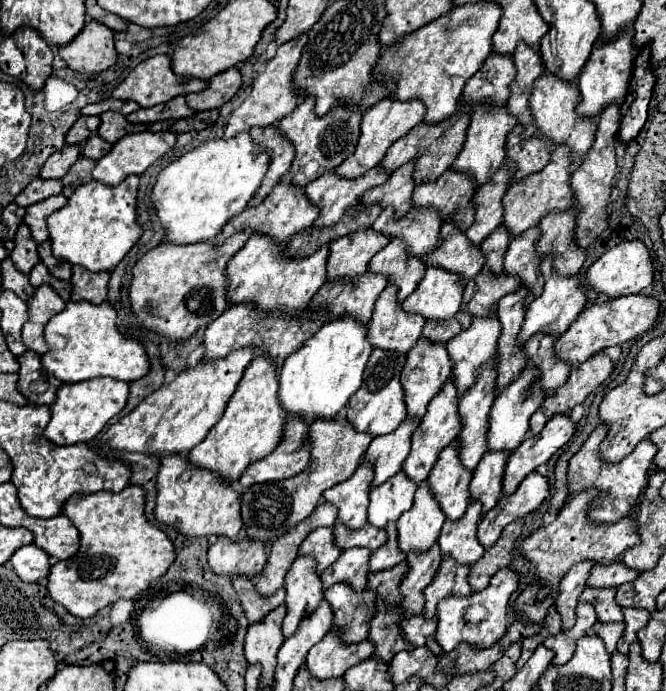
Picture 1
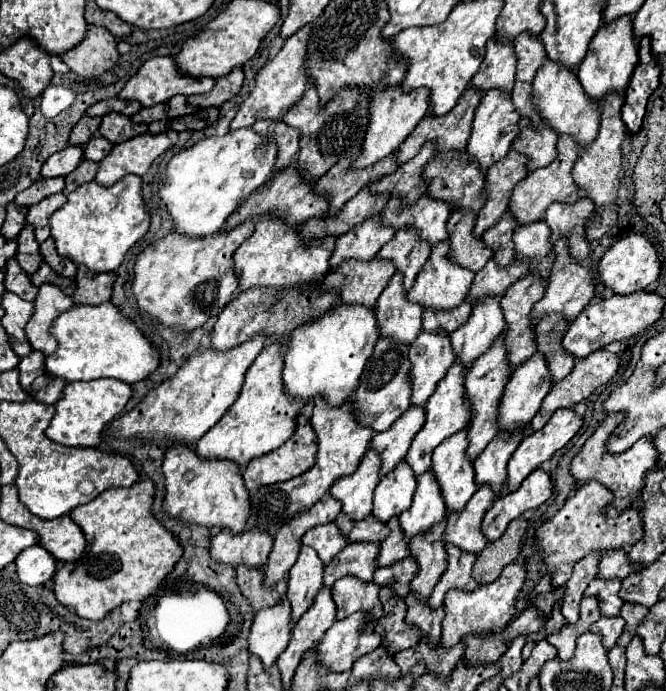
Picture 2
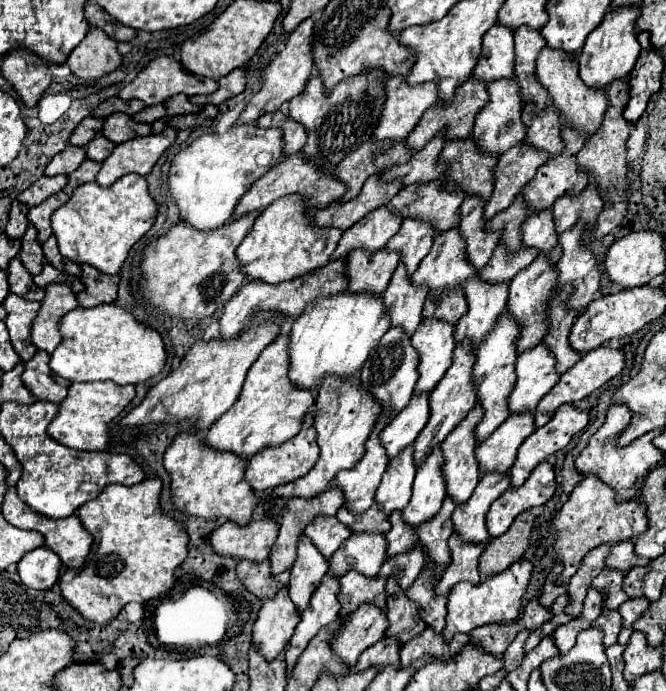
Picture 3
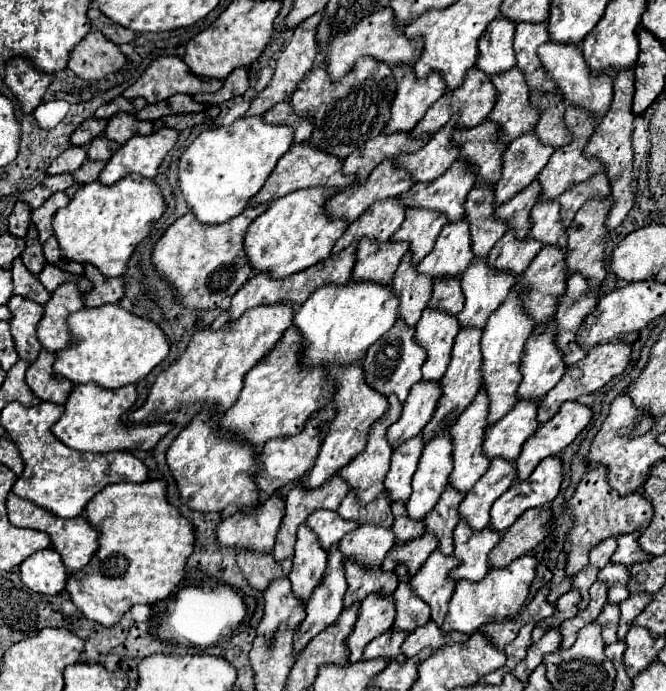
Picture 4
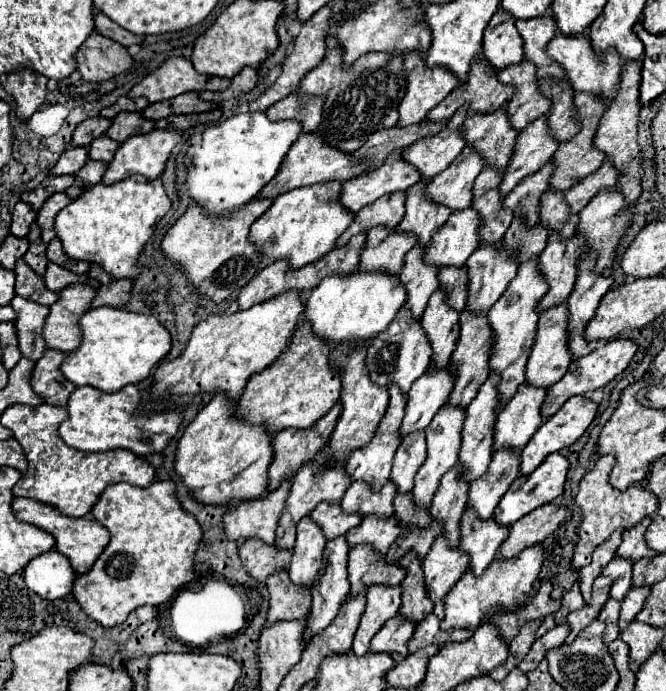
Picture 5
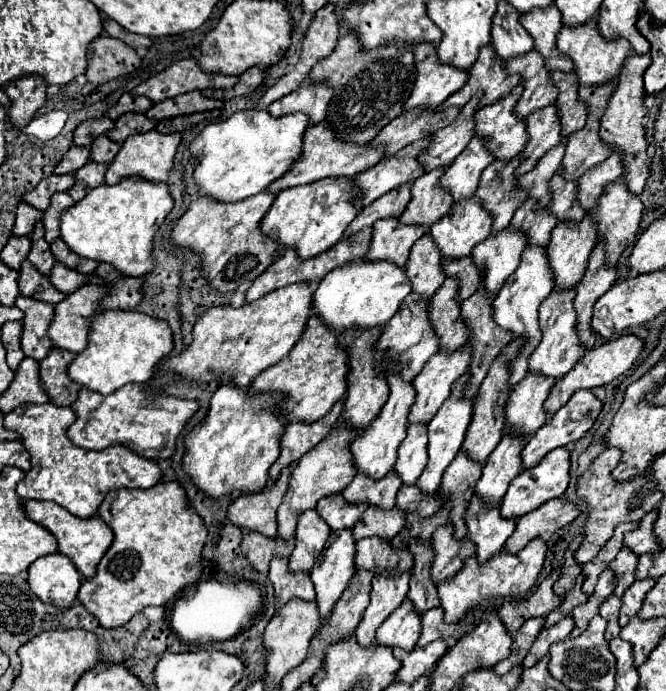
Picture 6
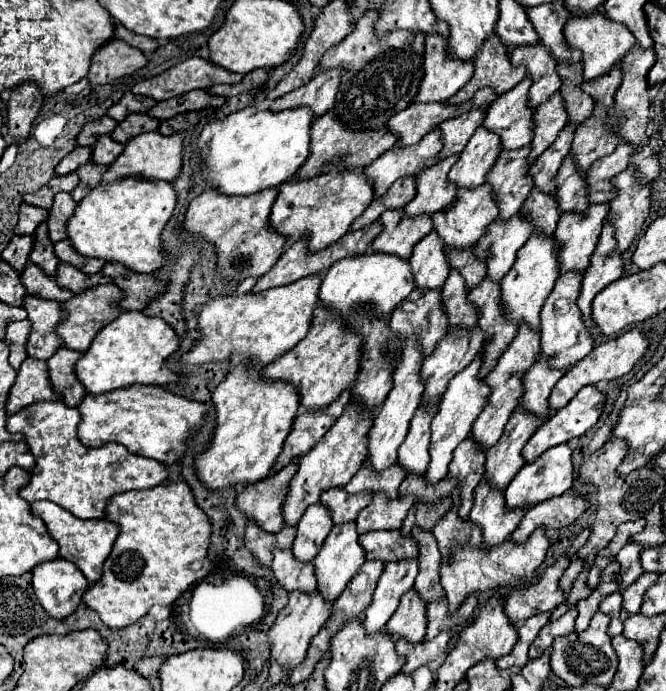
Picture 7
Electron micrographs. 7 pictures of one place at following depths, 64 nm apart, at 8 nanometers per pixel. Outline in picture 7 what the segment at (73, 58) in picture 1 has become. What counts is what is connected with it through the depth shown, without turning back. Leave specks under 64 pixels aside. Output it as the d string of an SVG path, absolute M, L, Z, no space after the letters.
M114 38L94 54L88 80L90 84L110 84L144 68L146 62L146 56L138 48Z

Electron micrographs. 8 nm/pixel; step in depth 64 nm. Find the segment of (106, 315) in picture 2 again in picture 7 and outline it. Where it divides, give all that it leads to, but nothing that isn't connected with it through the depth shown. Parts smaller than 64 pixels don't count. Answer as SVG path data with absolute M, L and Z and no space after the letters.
M122 310L116 320L108 322L92 340L92 346L84 352L80 362L76 364L76 374L80 382L86 386L86 392L90 394L106 394L118 388L134 386L134 384L154 384L154 386L166 386L166 384L176 384L178 374L168 368L168 358L180 348L180 338L168 326L168 322L152 316L144 316L142 312L130 312Z

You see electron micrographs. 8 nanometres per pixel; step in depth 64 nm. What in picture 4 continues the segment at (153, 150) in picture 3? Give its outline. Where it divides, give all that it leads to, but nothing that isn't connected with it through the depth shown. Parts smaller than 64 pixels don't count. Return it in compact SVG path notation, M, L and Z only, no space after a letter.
M160 128L150 136L132 136L122 144L116 154L108 160L106 170L100 174L102 184L116 184L128 174L142 174L154 178L164 156L172 150L178 140L178 130Z

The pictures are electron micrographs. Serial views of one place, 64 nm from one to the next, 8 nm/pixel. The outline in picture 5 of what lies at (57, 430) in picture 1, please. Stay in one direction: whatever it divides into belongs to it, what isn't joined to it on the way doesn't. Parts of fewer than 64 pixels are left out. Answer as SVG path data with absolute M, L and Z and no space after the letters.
M128 384L118 392L104 394L92 386L78 386L68 400L68 420L60 426L62 440L82 452L104 452L126 448L138 456L162 454L176 436L183 420L184 408L167 408L162 412L140 413L140 392L136 384Z

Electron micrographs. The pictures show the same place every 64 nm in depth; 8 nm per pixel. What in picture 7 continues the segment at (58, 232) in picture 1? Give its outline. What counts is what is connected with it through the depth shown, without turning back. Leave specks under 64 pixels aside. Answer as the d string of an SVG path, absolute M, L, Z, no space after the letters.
M120 178L118 182L102 182L78 202L68 220L68 238L78 254L102 258L106 262L122 262L134 272L154 274L168 266L168 254L162 252L162 230L172 218L176 206L176 190L166 180Z

